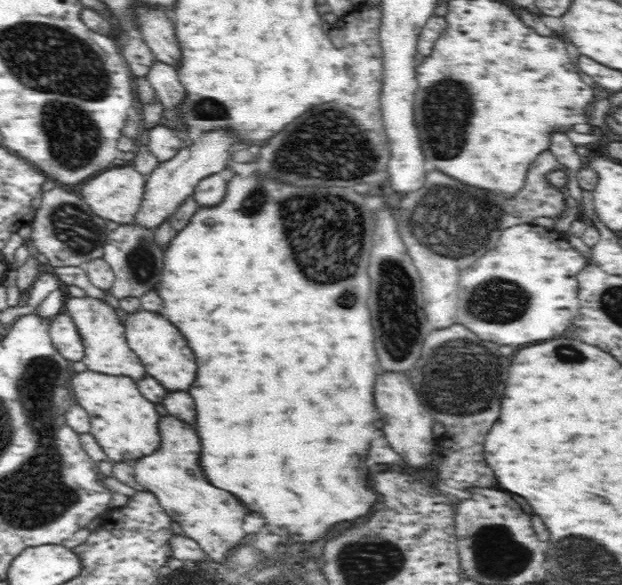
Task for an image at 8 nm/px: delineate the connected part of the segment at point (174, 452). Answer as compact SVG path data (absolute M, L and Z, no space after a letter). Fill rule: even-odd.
M170 414L160 416L157 421L157 430L161 436L161 443L151 453L134 460L132 462L133 471L139 489L154 493L170 519L182 527L184 535L200 544L209 559L222 562L232 554L230 550L240 546L242 538L246 536L242 530L244 508L240 508L240 504L236 504L236 500L232 500L232 496L228 496L228 492L220 492L220 490L212 488L208 484L208 480L204 480L204 476L200 476L202 472L200 468L196 468L196 452L200 452L200 440L196 440L194 428L186 422L175 416L170 416Z

